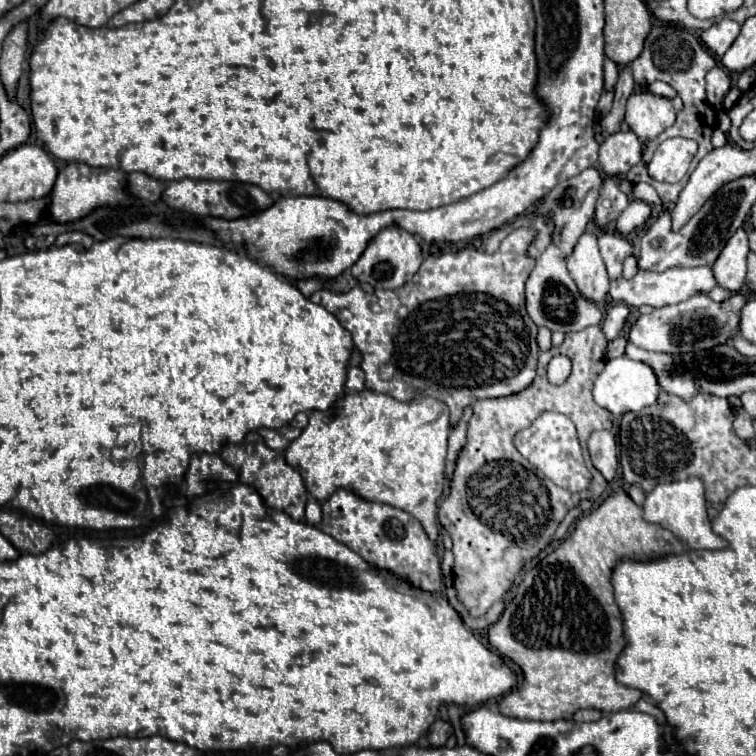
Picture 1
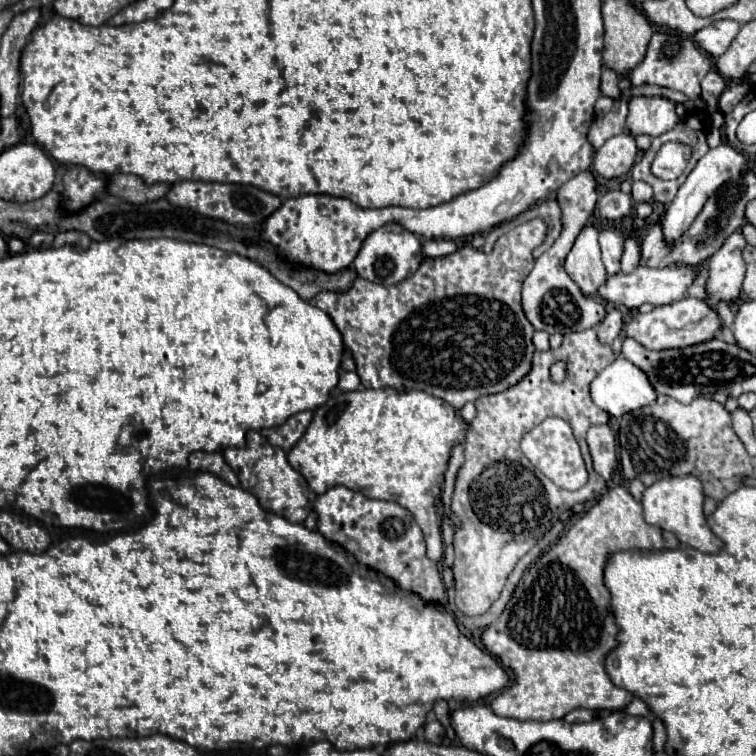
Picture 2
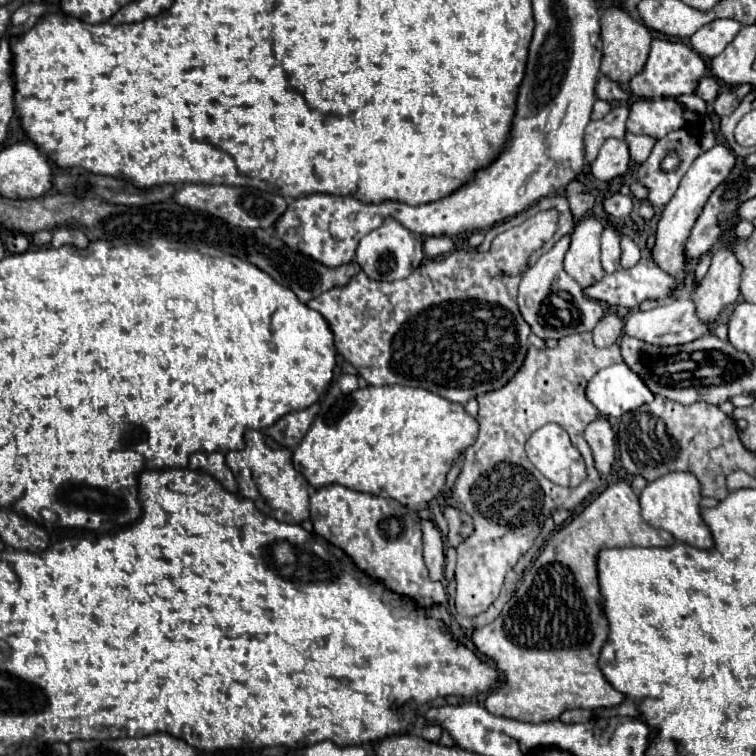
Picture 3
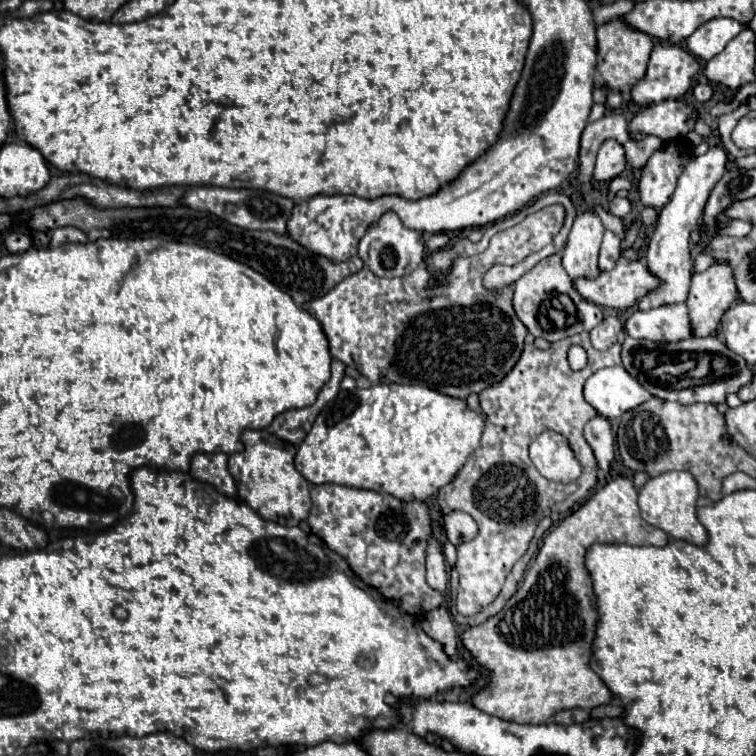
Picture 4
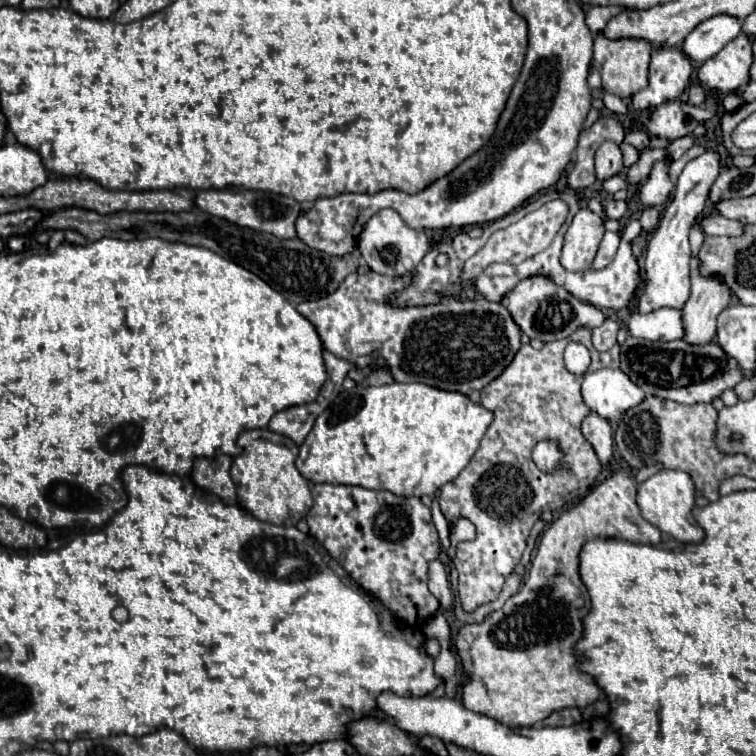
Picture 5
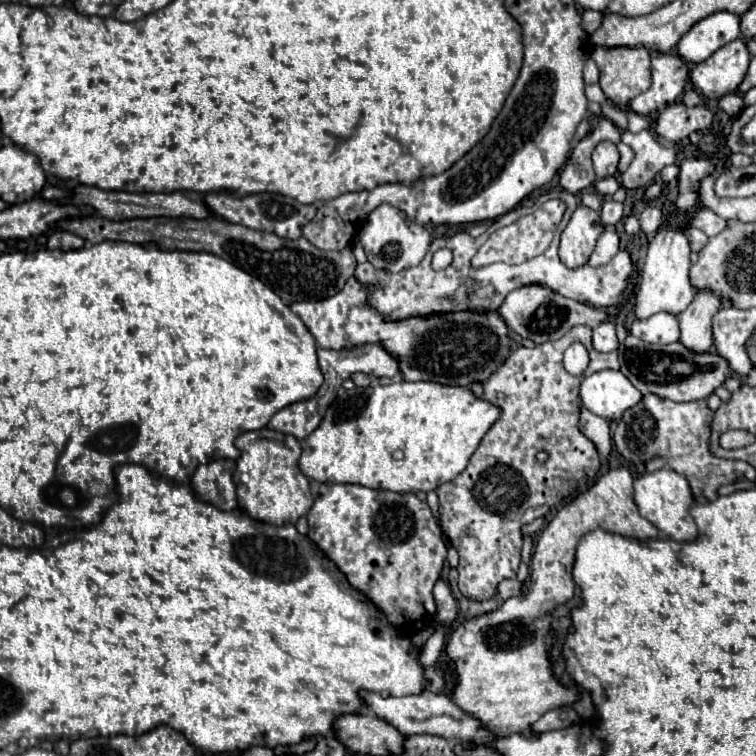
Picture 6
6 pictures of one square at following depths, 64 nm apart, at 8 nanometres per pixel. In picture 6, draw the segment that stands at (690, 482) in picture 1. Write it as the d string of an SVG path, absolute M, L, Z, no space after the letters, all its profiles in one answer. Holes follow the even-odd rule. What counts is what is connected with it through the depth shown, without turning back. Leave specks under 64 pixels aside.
M662 468L656 472L640 474L634 480L634 502L640 510L640 516L646 518L650 524L654 524L668 538L676 542L690 542L698 536L696 522L688 512L692 504L692 492L686 478L682 478L678 472L672 472L670 468Z

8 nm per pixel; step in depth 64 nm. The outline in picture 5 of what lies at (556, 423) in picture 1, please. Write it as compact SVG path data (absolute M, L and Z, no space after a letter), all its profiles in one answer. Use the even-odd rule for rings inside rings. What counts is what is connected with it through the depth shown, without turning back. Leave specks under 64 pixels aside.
M546 440L546 442L538 442L532 450L532 460L534 464L542 470L542 472L552 472L554 466L558 464L558 460L562 458L562 452L556 448L554 442Z

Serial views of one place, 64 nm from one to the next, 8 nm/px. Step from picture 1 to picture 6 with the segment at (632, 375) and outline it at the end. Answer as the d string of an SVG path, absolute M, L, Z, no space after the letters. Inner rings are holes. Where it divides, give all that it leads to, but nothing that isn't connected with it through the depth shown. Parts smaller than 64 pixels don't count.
M602 370L582 380L580 400L596 416L618 422L622 412L642 400L642 394L620 370Z

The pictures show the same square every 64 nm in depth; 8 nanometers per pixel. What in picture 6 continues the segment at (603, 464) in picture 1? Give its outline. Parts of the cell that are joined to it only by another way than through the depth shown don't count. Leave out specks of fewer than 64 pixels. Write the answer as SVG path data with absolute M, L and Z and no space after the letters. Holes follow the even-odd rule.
M580 404L580 432L584 432L584 436L596 444L602 458L606 458L610 454L612 438L610 438L608 422L604 418L592 414L590 410L586 410L582 404Z

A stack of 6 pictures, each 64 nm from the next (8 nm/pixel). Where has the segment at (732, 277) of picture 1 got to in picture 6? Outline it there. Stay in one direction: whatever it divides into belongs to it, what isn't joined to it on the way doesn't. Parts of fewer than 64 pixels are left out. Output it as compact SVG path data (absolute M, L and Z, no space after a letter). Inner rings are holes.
M696 290L694 302L678 316L680 344L692 352L708 352L712 348L712 316L720 310L722 298L708 290Z

